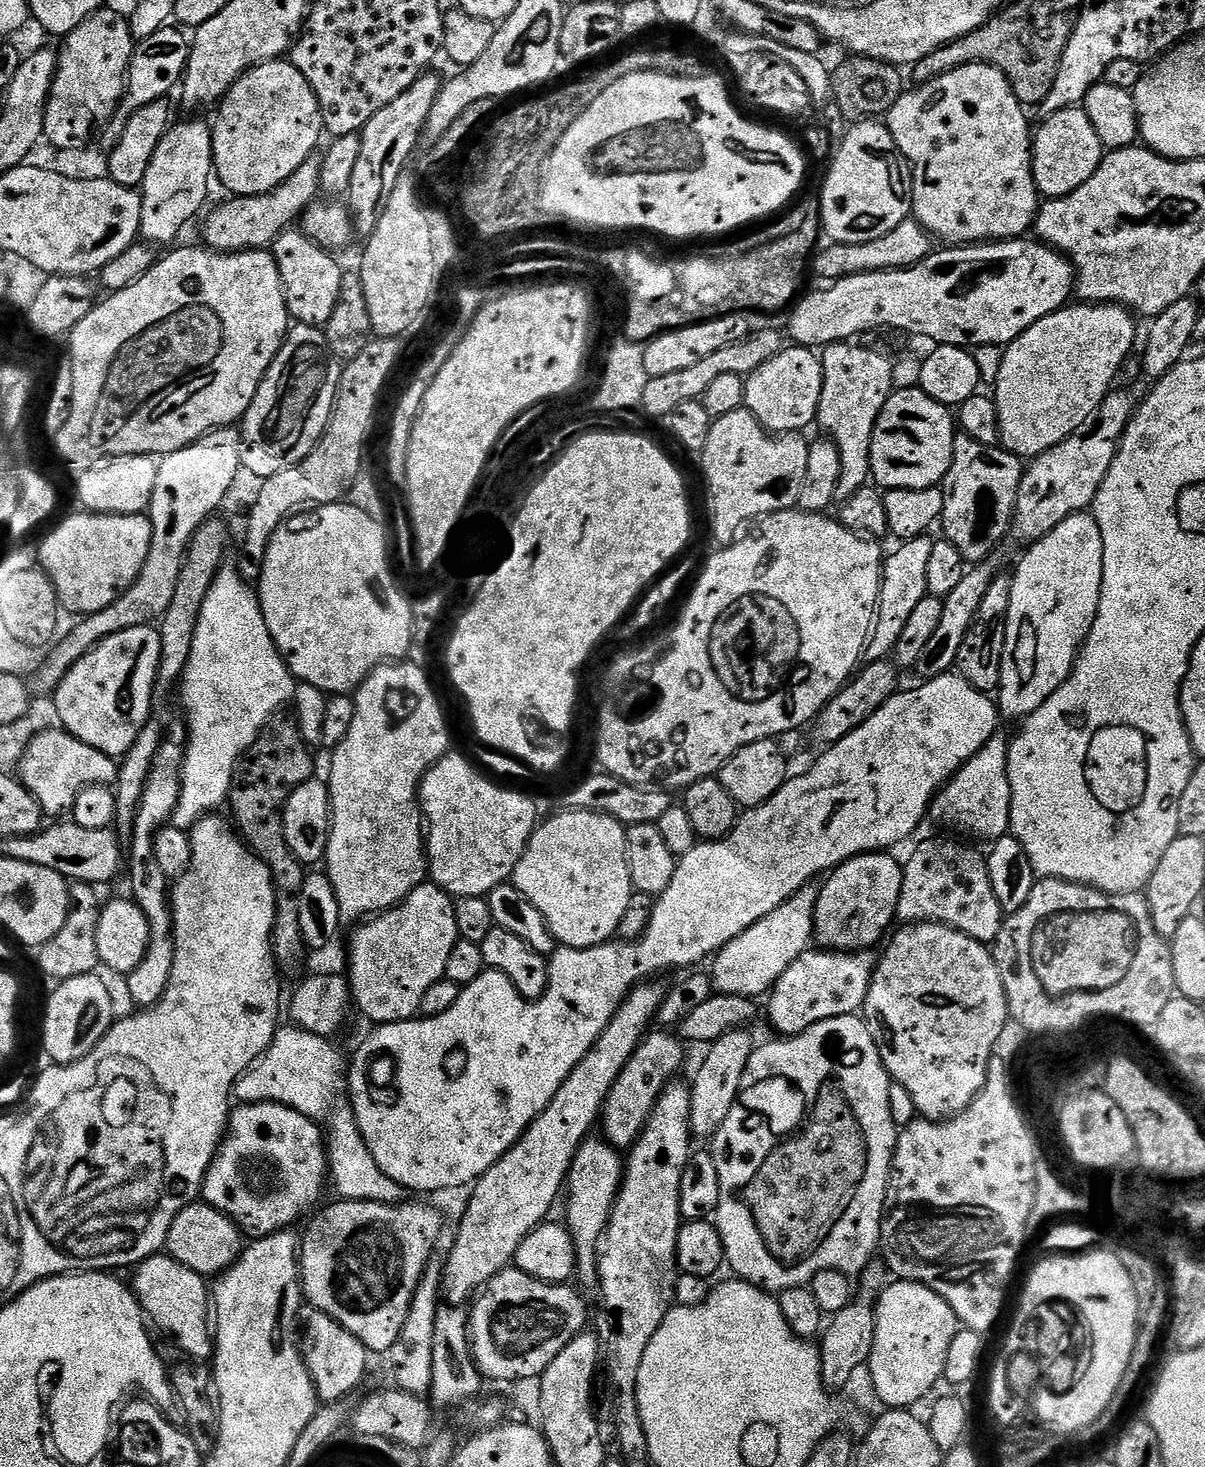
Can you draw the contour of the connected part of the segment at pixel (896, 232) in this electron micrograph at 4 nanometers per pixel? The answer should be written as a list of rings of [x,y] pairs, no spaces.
[[[914,218],[902,221],[889,234],[882,238],[875,239],[874,242],[858,244],[837,244],[831,243],[823,252],[819,251],[812,260],[813,273],[826,278],[831,282],[842,277],[853,276],[864,272],[884,272],[886,269],[911,268],[931,255],[932,238],[928,232]]]

